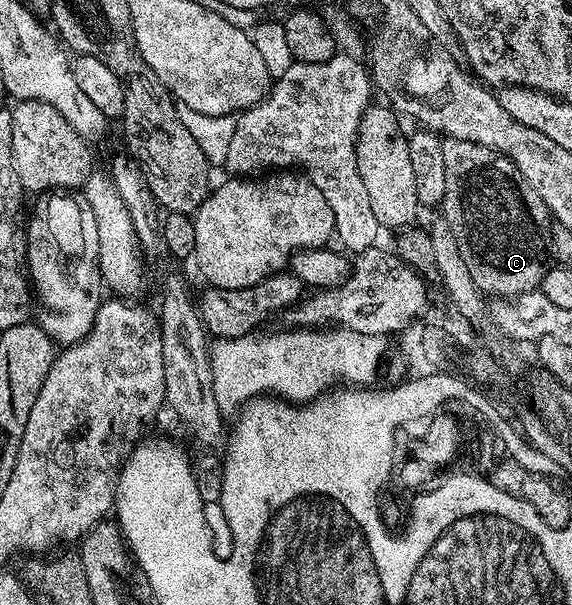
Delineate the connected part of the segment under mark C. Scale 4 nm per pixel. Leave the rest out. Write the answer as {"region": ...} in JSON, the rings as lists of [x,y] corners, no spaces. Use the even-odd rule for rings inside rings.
{"region":[[[445,137],[441,146],[443,167],[447,171],[447,187],[439,209],[440,212],[445,212],[445,221],[450,229],[448,232],[459,247],[459,255],[463,263],[467,263],[467,271],[471,271],[471,279],[477,284],[477,288],[482,294],[494,295],[499,299],[518,297],[540,290],[543,275],[547,275],[555,261],[555,225],[543,199],[539,199],[531,183],[523,179],[519,167],[515,167],[510,157],[504,157],[502,153],[483,147],[479,143],[455,137]]]}

